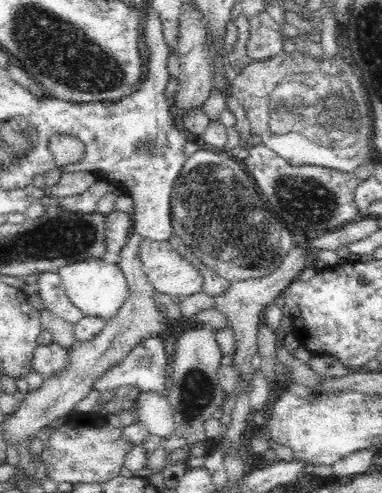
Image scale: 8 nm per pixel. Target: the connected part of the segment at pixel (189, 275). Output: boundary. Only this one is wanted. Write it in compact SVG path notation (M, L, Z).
M143 238L139 249L146 277L157 294L186 297L202 292L203 274L172 249L169 241Z

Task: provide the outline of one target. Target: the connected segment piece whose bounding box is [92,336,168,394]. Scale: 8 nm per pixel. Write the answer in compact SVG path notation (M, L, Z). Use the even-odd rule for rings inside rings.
M160 336L143 338L120 362L112 365L92 385L93 390L137 386L144 392L166 393L166 350Z

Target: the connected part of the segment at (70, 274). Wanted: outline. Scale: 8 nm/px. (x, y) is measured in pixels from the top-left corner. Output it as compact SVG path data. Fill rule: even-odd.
M90 257L80 262L64 265L59 270L66 295L83 316L100 317L106 324L126 302L129 287L122 269L116 263L108 263L101 257Z

